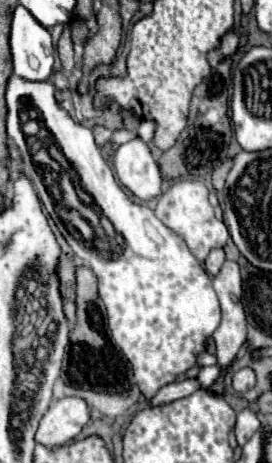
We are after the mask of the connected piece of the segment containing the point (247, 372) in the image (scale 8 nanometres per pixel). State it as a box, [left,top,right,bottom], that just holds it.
[232,367,256,391]

